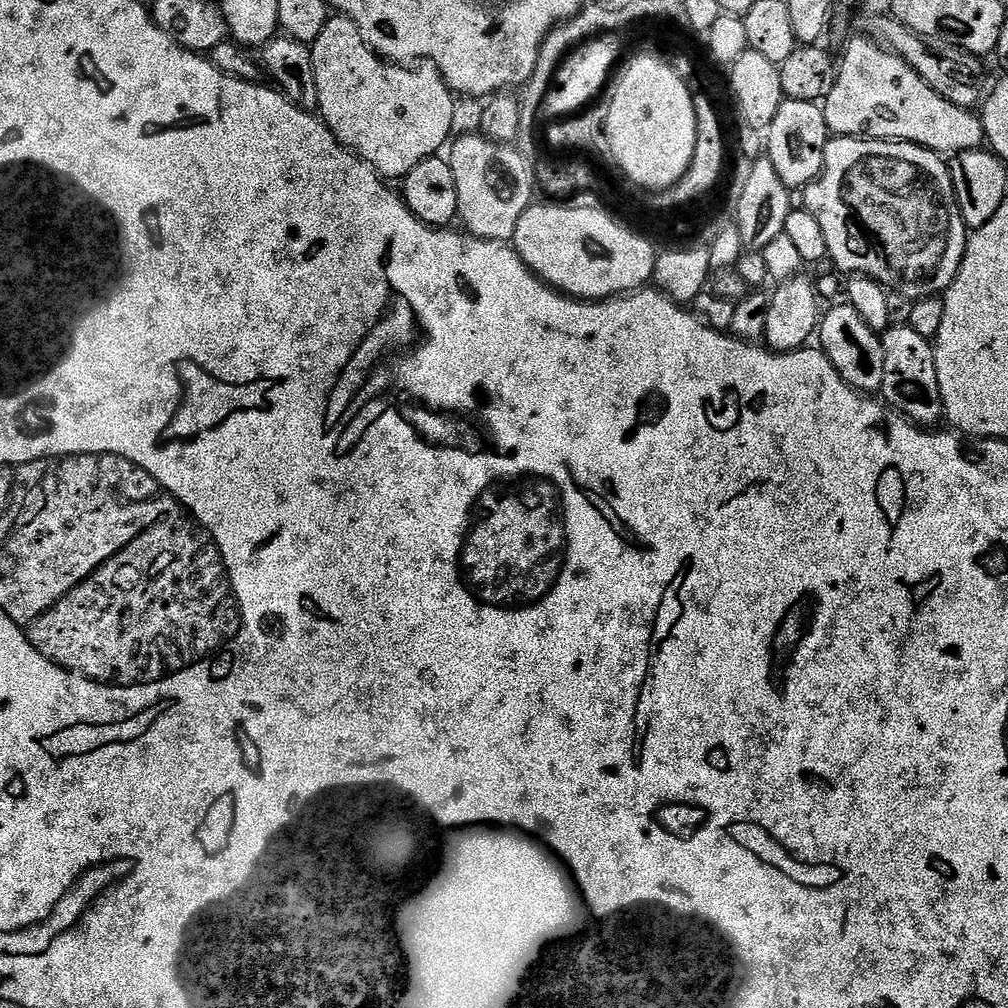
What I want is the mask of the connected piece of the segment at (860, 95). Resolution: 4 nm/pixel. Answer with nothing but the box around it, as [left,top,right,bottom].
[822,38,986,154]

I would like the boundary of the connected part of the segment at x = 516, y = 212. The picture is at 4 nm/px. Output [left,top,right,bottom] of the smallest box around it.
[450,134,534,241]

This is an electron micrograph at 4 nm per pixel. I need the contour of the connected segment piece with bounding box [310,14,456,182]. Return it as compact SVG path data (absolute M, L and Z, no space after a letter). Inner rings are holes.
M339 14L333 15L328 27L318 34L313 44L312 65L318 86L318 115L343 148L366 161L385 181L399 181L423 160L437 155L452 136L451 118L456 100L448 83L437 68L431 66L399 66L381 60L362 38L360 27Z

